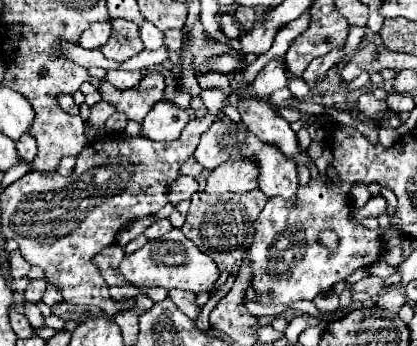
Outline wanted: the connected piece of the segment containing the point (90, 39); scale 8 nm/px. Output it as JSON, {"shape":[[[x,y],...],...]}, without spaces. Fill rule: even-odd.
{"shape":[[[111,20],[95,22],[81,34],[81,46],[83,48],[101,48],[111,34]]]}

